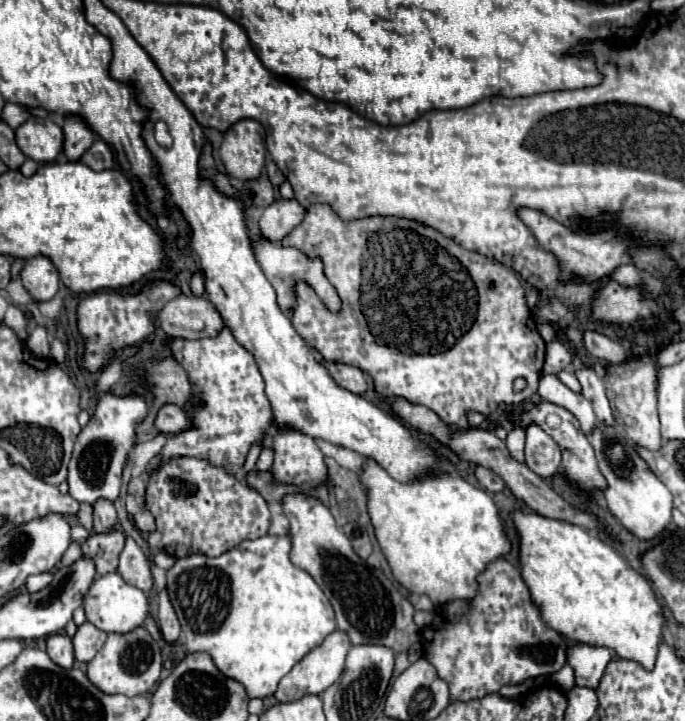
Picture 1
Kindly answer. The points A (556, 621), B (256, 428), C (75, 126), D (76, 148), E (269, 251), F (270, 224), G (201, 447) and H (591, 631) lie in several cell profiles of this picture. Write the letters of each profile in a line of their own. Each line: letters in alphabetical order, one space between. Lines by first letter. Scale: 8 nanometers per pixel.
A H
B G
C D
E
F

